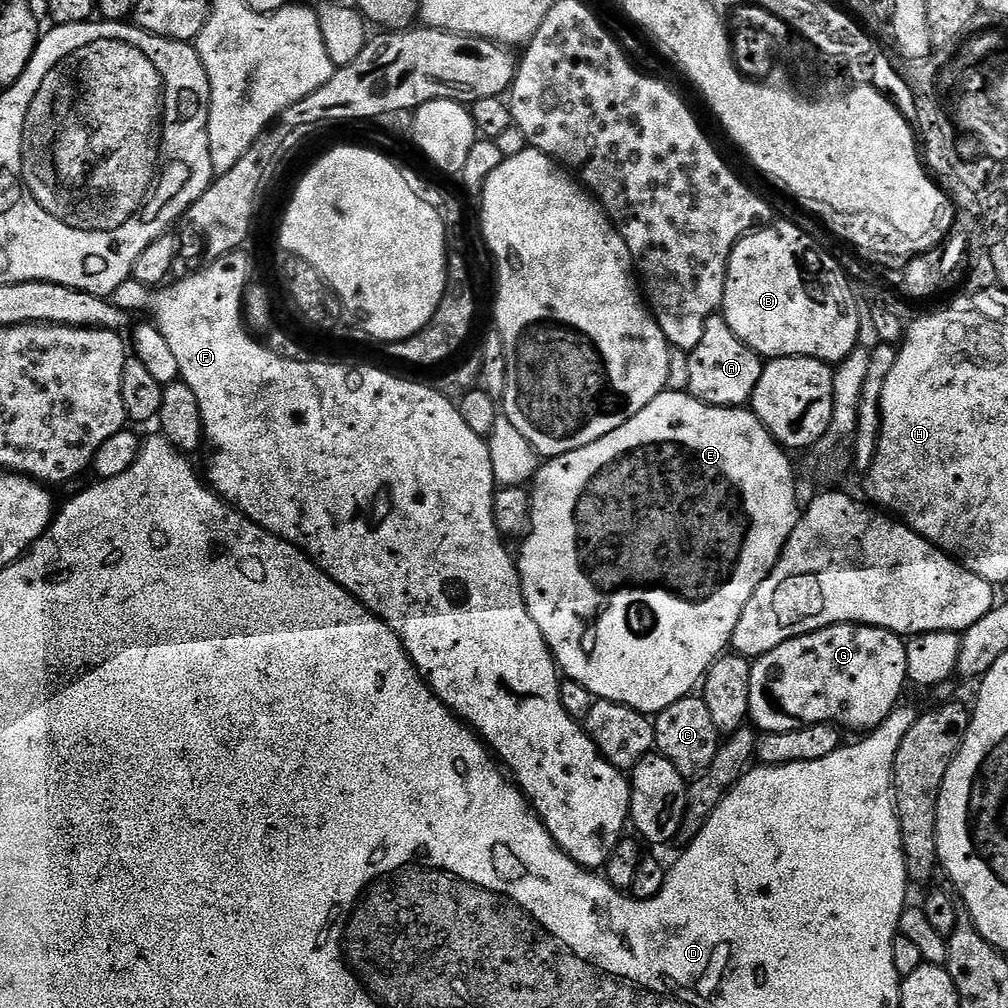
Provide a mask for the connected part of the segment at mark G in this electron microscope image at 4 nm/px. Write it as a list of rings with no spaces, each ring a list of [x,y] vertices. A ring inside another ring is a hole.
[[[835,624],[805,636],[795,636],[759,657],[750,674],[751,723],[760,732],[798,730],[811,724],[835,724],[867,734],[876,728],[901,703],[904,684],[909,683],[906,670],[907,643],[895,632],[869,624]]]

